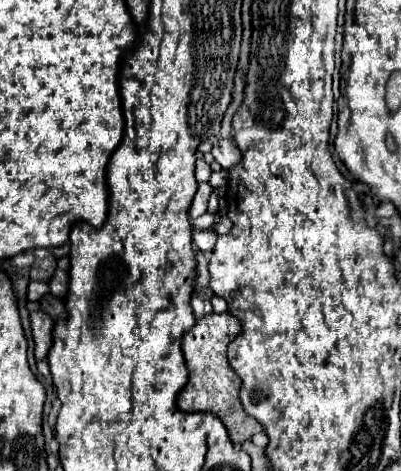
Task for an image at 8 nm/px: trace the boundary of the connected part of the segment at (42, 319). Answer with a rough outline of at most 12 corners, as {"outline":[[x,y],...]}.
{"outline":[[31,312],[35,358],[45,360],[51,348],[53,318]]}

